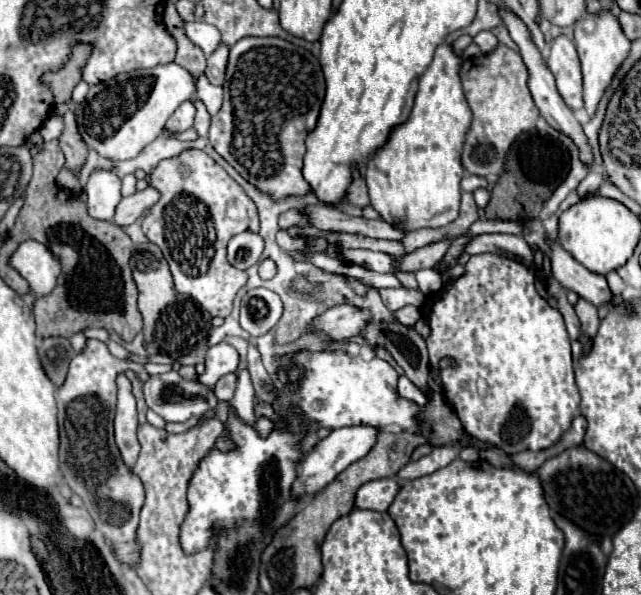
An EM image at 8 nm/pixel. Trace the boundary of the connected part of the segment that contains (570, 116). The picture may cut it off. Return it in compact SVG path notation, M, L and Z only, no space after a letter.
M497 7L497 13L499 13L501 21L505 23L505 27L507 27L511 39L513 39L513 41L517 43L517 47L519 47L519 53L521 53L523 63L525 63L527 73L529 73L527 87L529 87L529 91L531 91L531 97L533 97L533 101L535 101L535 105L537 105L541 117L543 117L555 131L565 133L565 135L577 145L577 149L579 149L579 159L581 159L585 165L593 167L593 165L591 165L591 163L593 163L593 153L591 153L591 145L589 145L589 141L587 141L587 135L583 133L581 123L575 119L575 113L563 103L563 97L559 95L557 87L555 87L555 77L551 75L551 71L549 71L549 67L547 67L547 63L545 63L541 51L535 47L535 43L533 43L533 39L531 39L529 27L527 27L513 11L507 11L507 9L503 9L503 7Z

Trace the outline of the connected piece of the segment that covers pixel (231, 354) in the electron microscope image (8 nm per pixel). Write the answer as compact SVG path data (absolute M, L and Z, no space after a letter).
M217 343L207 349L205 355L205 373L199 375L199 381L207 387L215 387L221 375L233 373L239 363L239 353L229 343Z

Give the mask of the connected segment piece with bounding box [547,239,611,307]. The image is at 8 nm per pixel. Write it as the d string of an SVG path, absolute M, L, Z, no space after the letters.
M547 239L547 243L551 249L551 273L565 289L579 293L579 297L591 301L597 307L611 301L611 291L603 275L587 271L557 241Z

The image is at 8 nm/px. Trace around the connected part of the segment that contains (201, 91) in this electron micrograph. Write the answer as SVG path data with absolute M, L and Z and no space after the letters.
M199 75L197 93L191 99L191 103L195 103L195 101L201 101L207 107L207 111L211 115L215 115L219 111L219 107L221 107L221 101L223 101L223 89L217 87L217 85L211 85L205 75Z

